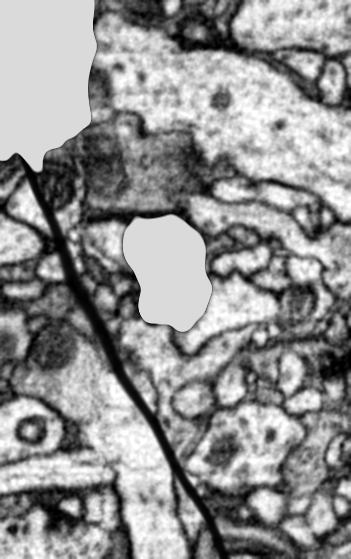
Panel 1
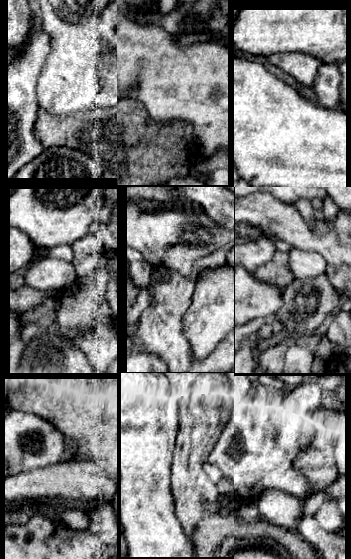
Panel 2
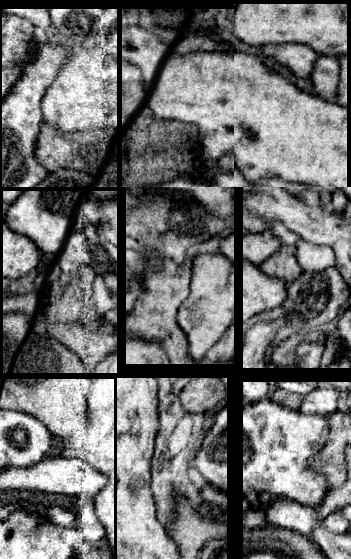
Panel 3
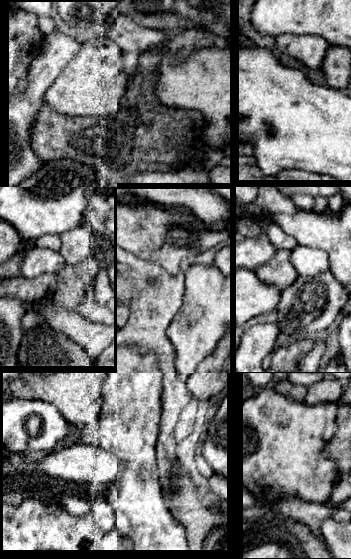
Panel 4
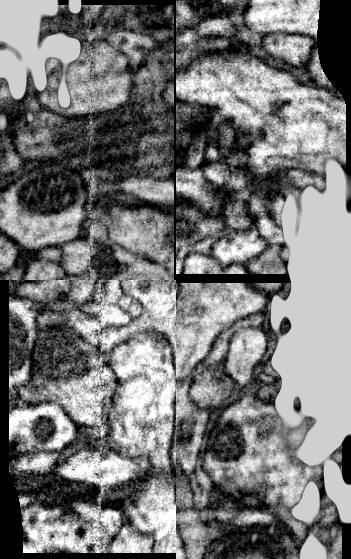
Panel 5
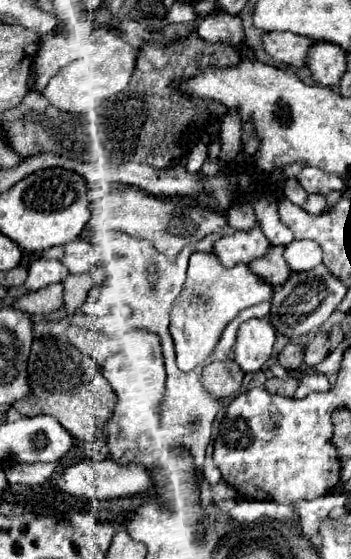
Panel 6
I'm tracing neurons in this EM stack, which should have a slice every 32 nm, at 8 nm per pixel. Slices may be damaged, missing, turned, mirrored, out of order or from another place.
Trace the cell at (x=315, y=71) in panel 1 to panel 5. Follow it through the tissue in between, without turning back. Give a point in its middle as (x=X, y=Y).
(x=295, y=50)

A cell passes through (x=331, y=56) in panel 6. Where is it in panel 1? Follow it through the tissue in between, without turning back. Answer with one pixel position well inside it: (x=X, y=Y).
(x=333, y=83)

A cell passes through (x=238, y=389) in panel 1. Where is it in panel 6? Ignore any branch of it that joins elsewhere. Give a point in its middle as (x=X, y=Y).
(x=257, y=337)

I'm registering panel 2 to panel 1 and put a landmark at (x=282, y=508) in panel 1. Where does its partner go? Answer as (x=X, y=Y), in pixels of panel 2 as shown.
(x=290, y=506)

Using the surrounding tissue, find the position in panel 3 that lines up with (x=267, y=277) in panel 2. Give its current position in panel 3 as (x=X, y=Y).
(x=275, y=271)

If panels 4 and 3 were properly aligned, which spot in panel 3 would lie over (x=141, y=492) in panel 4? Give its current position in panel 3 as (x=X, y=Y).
(x=136, y=503)

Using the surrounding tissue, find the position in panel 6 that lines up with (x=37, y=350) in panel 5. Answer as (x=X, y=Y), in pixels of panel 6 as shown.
(x=29, y=361)

